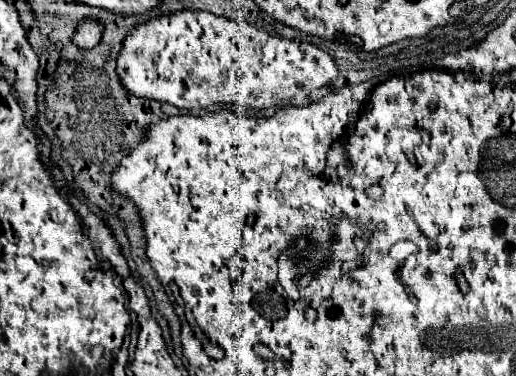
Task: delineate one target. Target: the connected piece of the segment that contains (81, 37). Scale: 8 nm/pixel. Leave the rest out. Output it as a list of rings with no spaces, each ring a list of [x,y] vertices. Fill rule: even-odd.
[[[83,18],[83,20],[77,20],[75,24],[75,34],[71,38],[71,42],[81,48],[81,50],[88,50],[95,47],[103,34],[105,26],[103,22],[95,20],[95,18]]]

